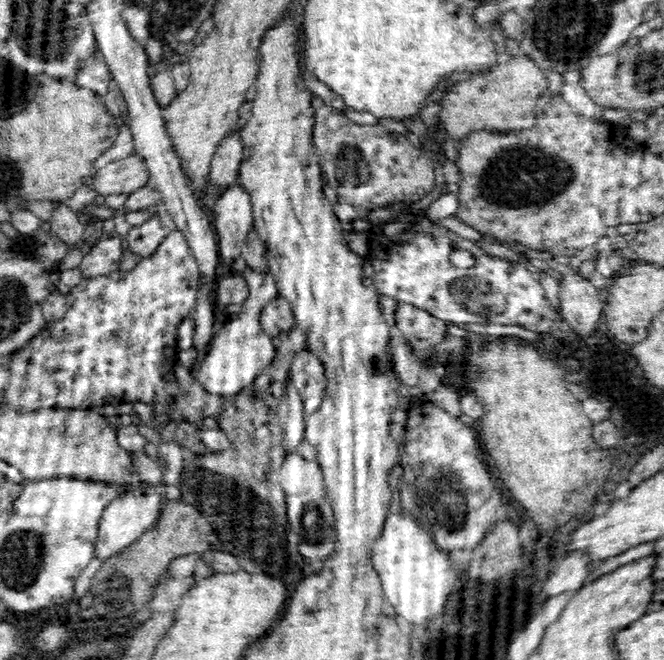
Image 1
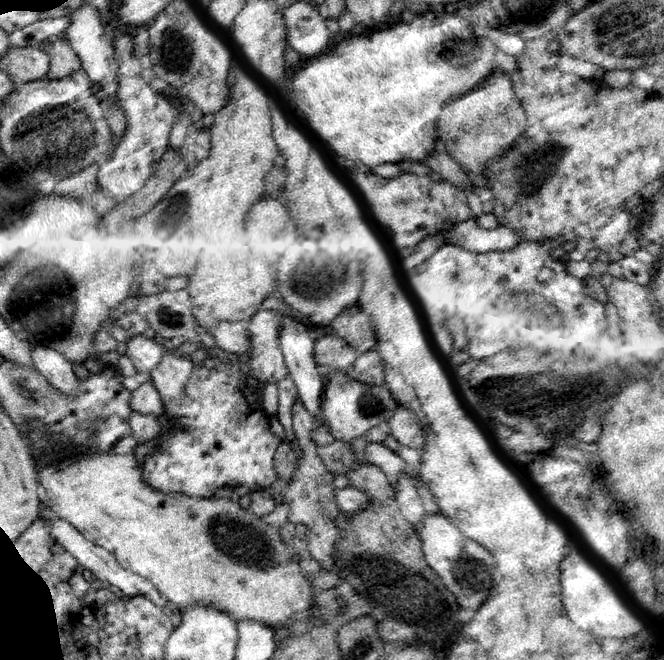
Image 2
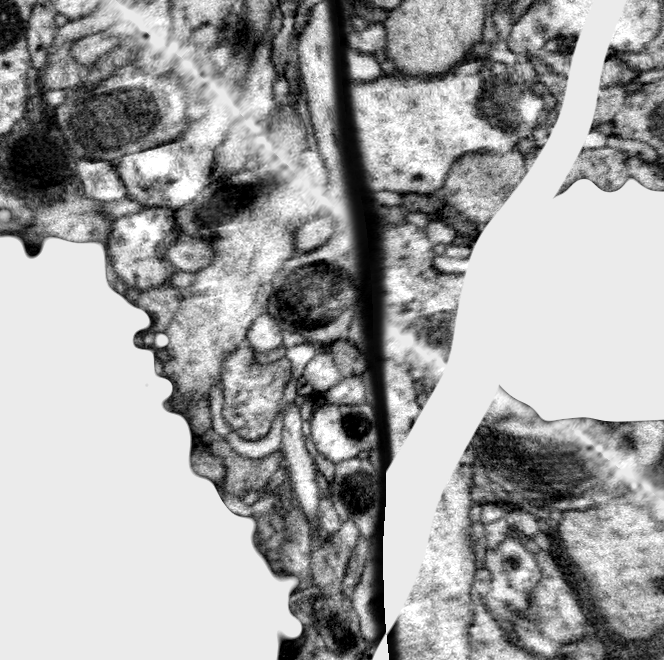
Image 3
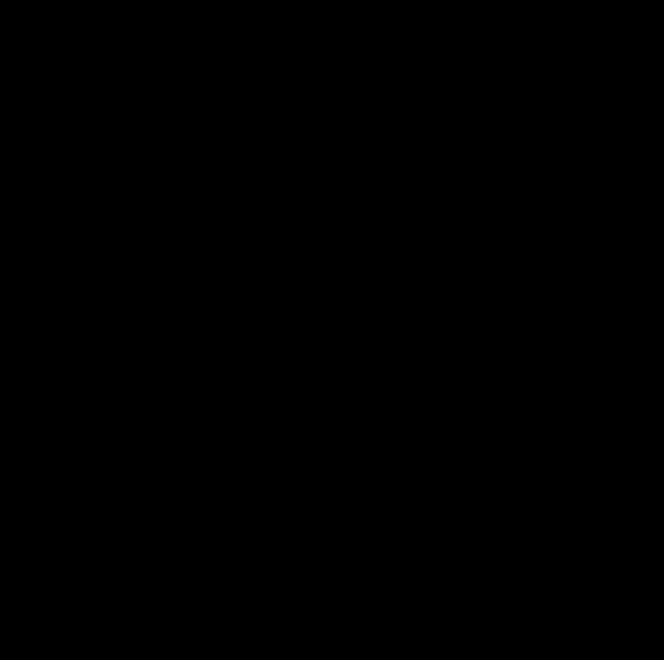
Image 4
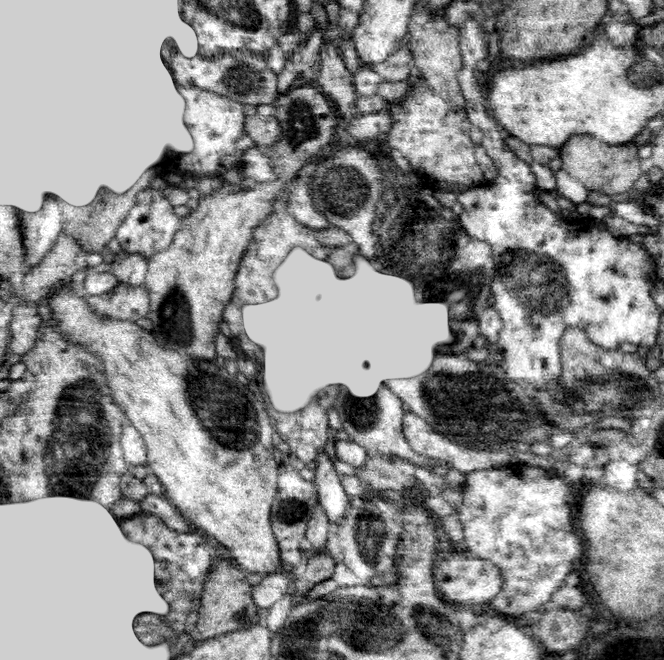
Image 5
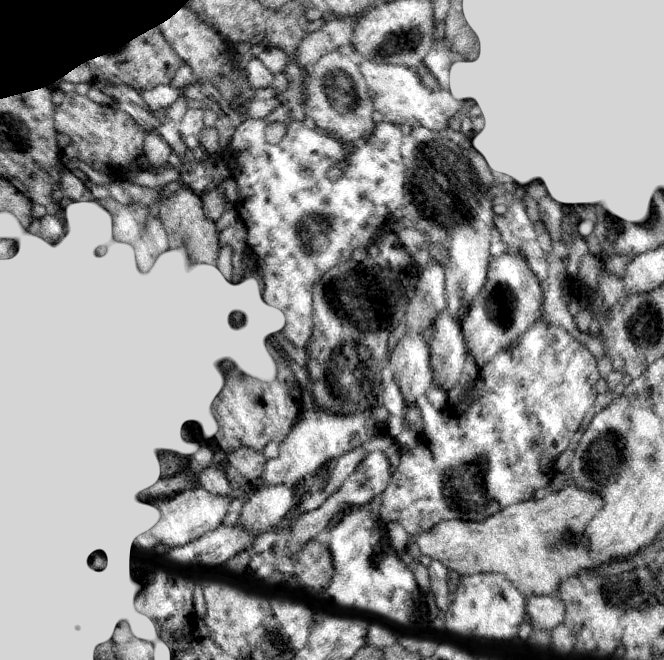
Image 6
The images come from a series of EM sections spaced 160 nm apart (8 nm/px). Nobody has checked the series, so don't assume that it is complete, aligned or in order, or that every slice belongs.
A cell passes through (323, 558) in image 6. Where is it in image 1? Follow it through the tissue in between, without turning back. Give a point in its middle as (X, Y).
(130, 175)

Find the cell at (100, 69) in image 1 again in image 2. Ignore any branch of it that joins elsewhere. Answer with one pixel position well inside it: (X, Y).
(84, 184)

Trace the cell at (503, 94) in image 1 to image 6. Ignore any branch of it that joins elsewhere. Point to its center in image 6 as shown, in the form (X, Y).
(193, 243)

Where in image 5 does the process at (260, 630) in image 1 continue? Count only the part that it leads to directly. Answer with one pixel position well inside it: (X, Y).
(244, 657)

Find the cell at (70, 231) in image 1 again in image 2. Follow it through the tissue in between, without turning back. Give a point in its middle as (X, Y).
(146, 353)

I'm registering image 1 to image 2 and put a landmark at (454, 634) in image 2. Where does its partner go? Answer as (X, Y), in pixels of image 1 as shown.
(291, 590)

